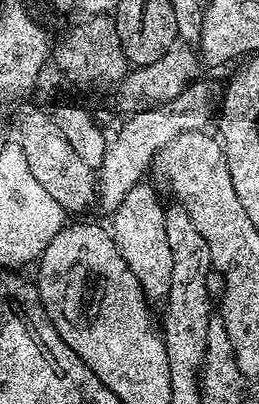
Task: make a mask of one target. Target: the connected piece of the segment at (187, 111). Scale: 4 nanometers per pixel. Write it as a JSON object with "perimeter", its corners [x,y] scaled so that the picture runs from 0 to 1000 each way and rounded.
{"perimeter":[[[722,213],[680,243],[641,248],[629,257],[568,262],[544,277],[490,285],[490,297],[444,322],[440,337],[432,327],[394,406],[371,418],[371,505],[409,530],[436,530],[448,510],[479,500],[479,480],[494,480],[494,470],[510,470],[510,460],[560,438],[548,433],[564,426],[564,411],[598,399],[645,349],[714,327],[768,324],[772,312],[792,309],[780,304],[811,277],[811,228],[795,218],[749,215]]]}

